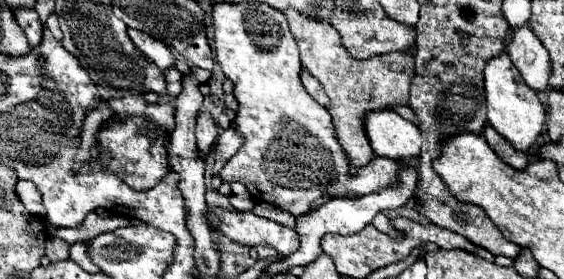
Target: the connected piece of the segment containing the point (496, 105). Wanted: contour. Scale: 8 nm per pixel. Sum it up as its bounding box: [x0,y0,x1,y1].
[484,50,546,152]

